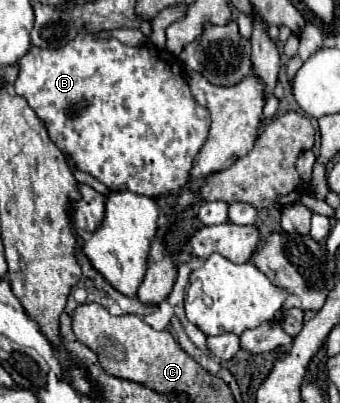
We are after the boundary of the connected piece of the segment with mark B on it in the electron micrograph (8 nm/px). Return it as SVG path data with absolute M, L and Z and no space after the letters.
M80 28L78 36L58 50L32 46L18 64L16 94L26 98L46 126L50 140L70 156L76 170L88 172L114 192L130 190L152 198L178 192L188 184L194 158L208 138L210 112L194 100L182 64L166 48L132 48L116 38L102 40L94 32Z

